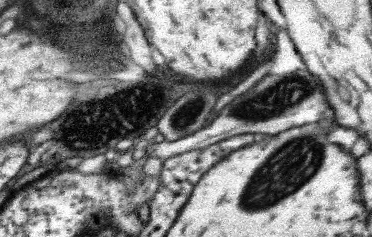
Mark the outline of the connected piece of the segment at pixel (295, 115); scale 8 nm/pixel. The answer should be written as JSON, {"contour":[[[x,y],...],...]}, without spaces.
{"contour":[[[300,69],[290,75],[268,75],[258,82],[258,87],[252,87],[241,96],[234,98],[228,105],[220,110],[215,119],[199,129],[192,135],[177,139],[148,145],[146,154],[148,158],[158,157],[163,161],[182,155],[188,151],[206,149],[211,145],[230,139],[235,135],[269,133],[281,134],[283,131],[302,125],[318,123],[324,111],[332,108],[325,89],[320,81],[308,69]]]}

